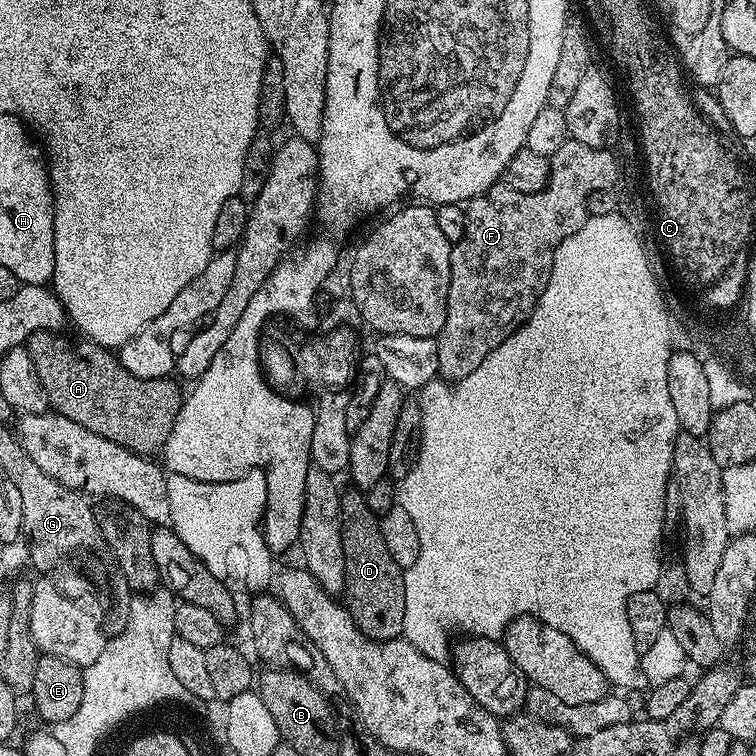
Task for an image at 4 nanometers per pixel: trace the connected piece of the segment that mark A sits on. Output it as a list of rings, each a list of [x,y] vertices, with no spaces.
[[[49,330],[47,332],[35,332],[31,338],[29,338],[26,345],[28,349],[28,354],[30,356],[30,362],[34,364],[34,374],[38,376],[38,382],[42,386],[42,390],[46,394],[49,405],[57,413],[65,415],[66,418],[72,419],[74,422],[80,426],[84,426],[86,430],[93,431],[96,435],[101,435],[102,438],[109,439],[110,442],[118,443],[124,448],[128,448],[131,452],[137,452],[141,456],[148,458],[151,457],[156,452],[159,453],[163,449],[166,438],[170,438],[170,430],[174,430],[174,422],[178,418],[178,410],[182,403],[182,391],[175,384],[177,381],[172,378],[165,378],[159,380],[158,378],[138,378],[134,374],[130,374],[130,370],[126,370],[126,366],[122,366],[122,362],[115,355],[109,354],[105,349],[101,348],[99,344],[94,344],[91,342],[83,342],[84,344],[71,344],[66,337],[60,336],[59,331]]]

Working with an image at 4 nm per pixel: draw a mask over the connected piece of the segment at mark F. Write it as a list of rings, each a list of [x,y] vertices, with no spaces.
[[[571,138],[566,142],[562,142],[562,146],[558,146],[558,150],[550,159],[552,161],[552,165],[550,166],[550,178],[548,179],[548,185],[542,190],[538,190],[534,194],[518,194],[518,190],[510,190],[504,183],[497,182],[482,194],[478,194],[474,199],[467,201],[466,234],[459,242],[452,246],[452,253],[450,254],[450,290],[446,298],[446,322],[442,322],[442,330],[439,336],[435,337],[436,345],[438,346],[439,375],[443,377],[445,381],[455,382],[457,380],[467,380],[475,377],[478,366],[482,366],[482,362],[485,358],[498,346],[502,346],[502,342],[506,342],[508,335],[516,331],[516,329],[527,320],[529,314],[534,310],[534,306],[538,302],[542,290],[546,290],[546,282],[550,282],[552,254],[555,248],[557,248],[563,240],[570,238],[570,234],[574,234],[588,221],[590,215],[588,199],[590,199],[595,192],[604,192],[607,188],[611,188],[611,190],[615,189],[621,180],[620,172],[616,165],[612,164],[611,156],[607,156],[607,153],[594,152],[591,149],[584,148],[584,144]]]

